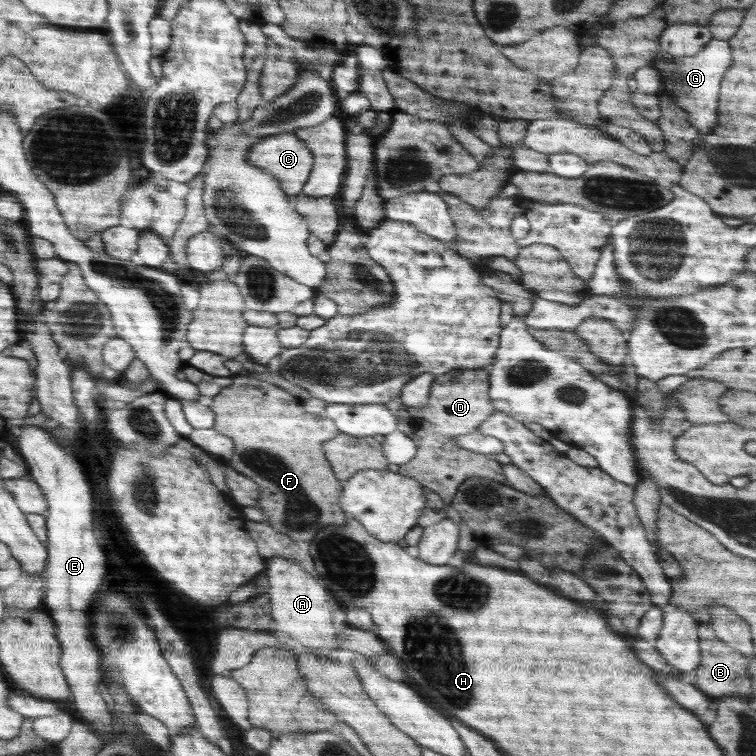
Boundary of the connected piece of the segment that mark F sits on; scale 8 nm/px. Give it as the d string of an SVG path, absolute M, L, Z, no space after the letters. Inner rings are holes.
M234 376L234 386L230 384L222 388L220 394L212 398L210 408L214 410L216 418L214 430L228 436L234 443L234 452L225 462L259 486L257 507L269 516L267 521L272 528L304 546L320 529L328 525L340 526L346 520L346 516L338 506L343 482L334 476L331 464L322 449L324 442L336 438L340 433L331 418L304 412L303 401L268 382L248 376Z

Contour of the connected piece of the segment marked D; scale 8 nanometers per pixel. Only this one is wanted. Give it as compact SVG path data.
M484 369L452 370L434 376L426 404L416 407L402 403L397 413L397 430L406 434L417 446L416 456L399 465L398 473L417 480L435 492L446 505L451 504L458 487L467 478L489 478L508 484L496 459L488 459L486 455L460 447L463 436L474 433L495 411L489 388L489 373Z

